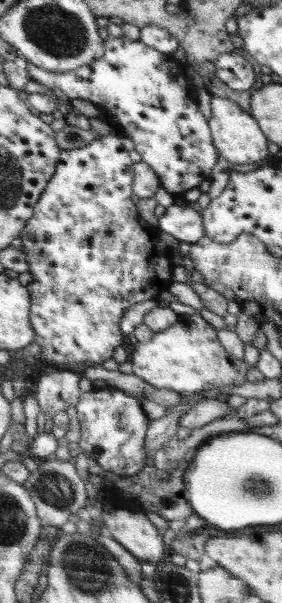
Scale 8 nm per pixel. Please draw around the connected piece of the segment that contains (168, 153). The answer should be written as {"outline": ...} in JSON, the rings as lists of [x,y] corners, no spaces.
{"outline":[[[109,36],[106,41],[106,51],[103,57],[85,67],[67,73],[55,73],[35,65],[28,60],[27,66],[31,70],[31,77],[50,89],[59,87],[71,100],[87,99],[97,106],[98,115],[110,122],[110,125],[120,133],[127,134],[135,144],[135,151],[141,155],[160,179],[160,185],[169,194],[181,193],[199,187],[202,181],[211,179],[211,169],[215,165],[215,147],[211,143],[207,119],[197,111],[195,97],[187,85],[184,73],[179,71],[179,65],[173,54],[160,52],[157,48],[147,47],[139,40],[127,39],[124,36],[115,38]]]}

